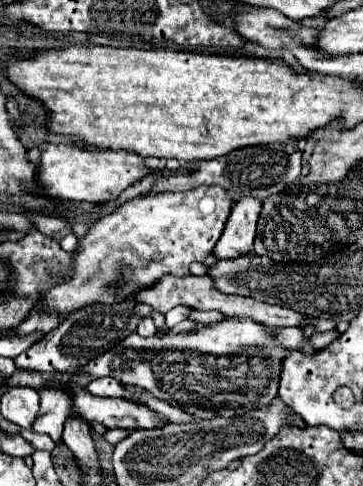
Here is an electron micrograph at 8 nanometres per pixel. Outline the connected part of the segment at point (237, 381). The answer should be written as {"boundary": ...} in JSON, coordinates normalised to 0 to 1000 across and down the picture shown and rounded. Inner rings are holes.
{"boundary":[[[617,654],[601,667],[556,667],[540,671],[529,683],[501,683],[501,687],[463,687],[463,691],[419,691],[419,695],[391,695],[380,687],[358,687],[342,704],[314,712],[309,720],[275,728],[275,737],[259,737],[253,745],[220,753],[198,774],[171,778],[149,774],[132,778],[132,794],[110,802],[110,848],[105,860],[88,877],[94,889],[165,889],[171,897],[171,877],[182,860],[198,848],[198,794],[193,782],[209,786],[209,794],[237,798],[248,782],[281,778],[281,774],[309,774],[325,786],[347,794],[375,794],[397,798],[430,819],[501,840],[507,848],[529,852],[534,860],[573,864],[595,860],[612,852],[650,852],[656,844],[689,844],[689,840],[722,840],[738,835],[766,815],[766,786],[771,786],[771,745],[793,733],[793,716],[771,704],[760,704],[760,675],[727,671],[700,663],[694,654]]]}

